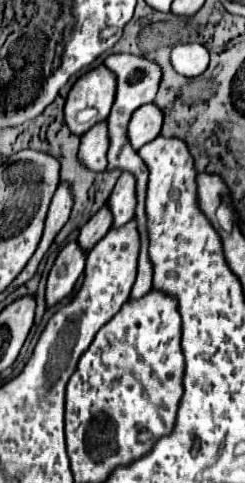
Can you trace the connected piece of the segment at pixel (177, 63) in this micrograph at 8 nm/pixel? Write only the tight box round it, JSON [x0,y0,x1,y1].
[171,42,209,78]

